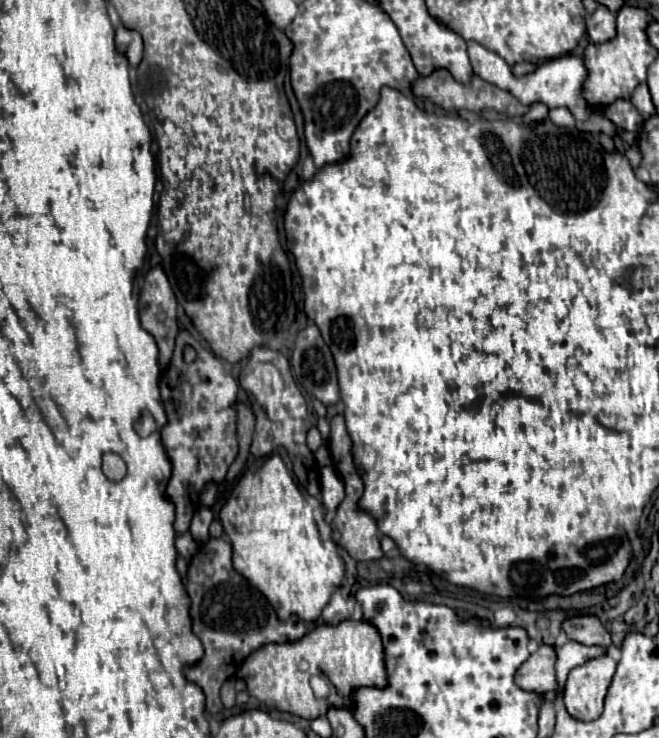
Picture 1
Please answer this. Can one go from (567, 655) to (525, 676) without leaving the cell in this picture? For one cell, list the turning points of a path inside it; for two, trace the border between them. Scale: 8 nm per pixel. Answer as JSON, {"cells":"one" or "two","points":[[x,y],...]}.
{"cells":"two","points":[[556,646],[556,678],[558,679],[560,692]]}

